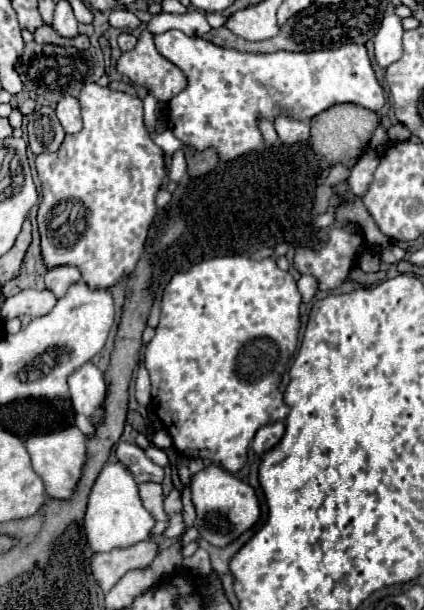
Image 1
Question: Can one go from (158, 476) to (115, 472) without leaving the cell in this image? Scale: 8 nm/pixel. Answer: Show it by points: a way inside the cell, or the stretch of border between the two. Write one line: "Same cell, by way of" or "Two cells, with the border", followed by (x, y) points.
Two cells, with the border (114, 459), (120, 462), (120, 464), (124, 464), (124, 466), (126, 466), (126, 470), (130, 472), (130, 474), (134, 477), (134, 480), (139, 485)

